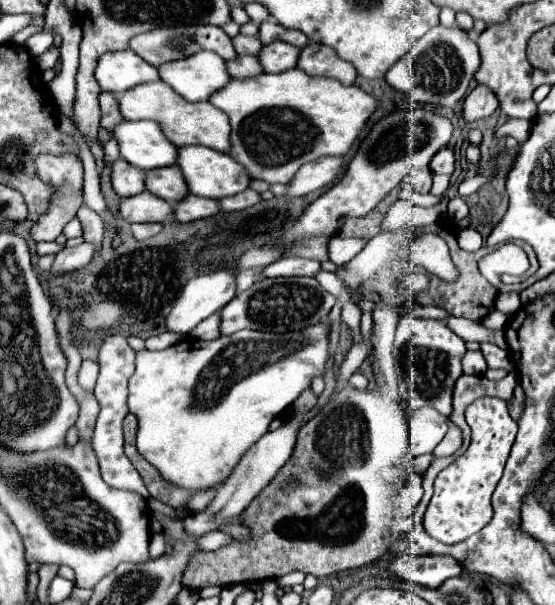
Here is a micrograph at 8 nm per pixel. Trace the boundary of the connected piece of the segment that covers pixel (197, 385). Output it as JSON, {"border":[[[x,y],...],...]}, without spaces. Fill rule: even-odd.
{"border":[[[325,322],[307,326],[303,330],[297,332],[285,332],[285,334],[275,334],[275,332],[257,332],[257,330],[241,330],[235,332],[231,336],[219,336],[217,340],[205,342],[205,340],[197,340],[197,338],[185,338],[165,350],[139,350],[137,352],[137,360],[135,360],[135,372],[129,378],[129,412],[137,416],[139,420],[139,432],[137,432],[137,450],[161,472],[161,476],[177,486],[189,488],[189,490],[203,490],[203,488],[211,488],[211,486],[219,486],[233,470],[233,466],[237,466],[237,462],[241,460],[241,456],[269,430],[269,424],[273,418],[277,418],[281,412],[285,412],[303,390],[311,388],[313,378],[323,376],[327,370],[329,360],[333,360],[333,348],[331,346],[331,330]]]}

